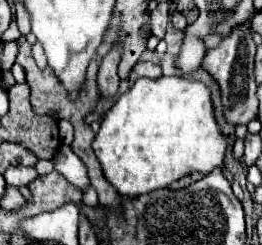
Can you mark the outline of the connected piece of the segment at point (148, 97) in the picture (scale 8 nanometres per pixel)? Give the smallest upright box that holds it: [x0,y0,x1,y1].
[93,76,225,198]

